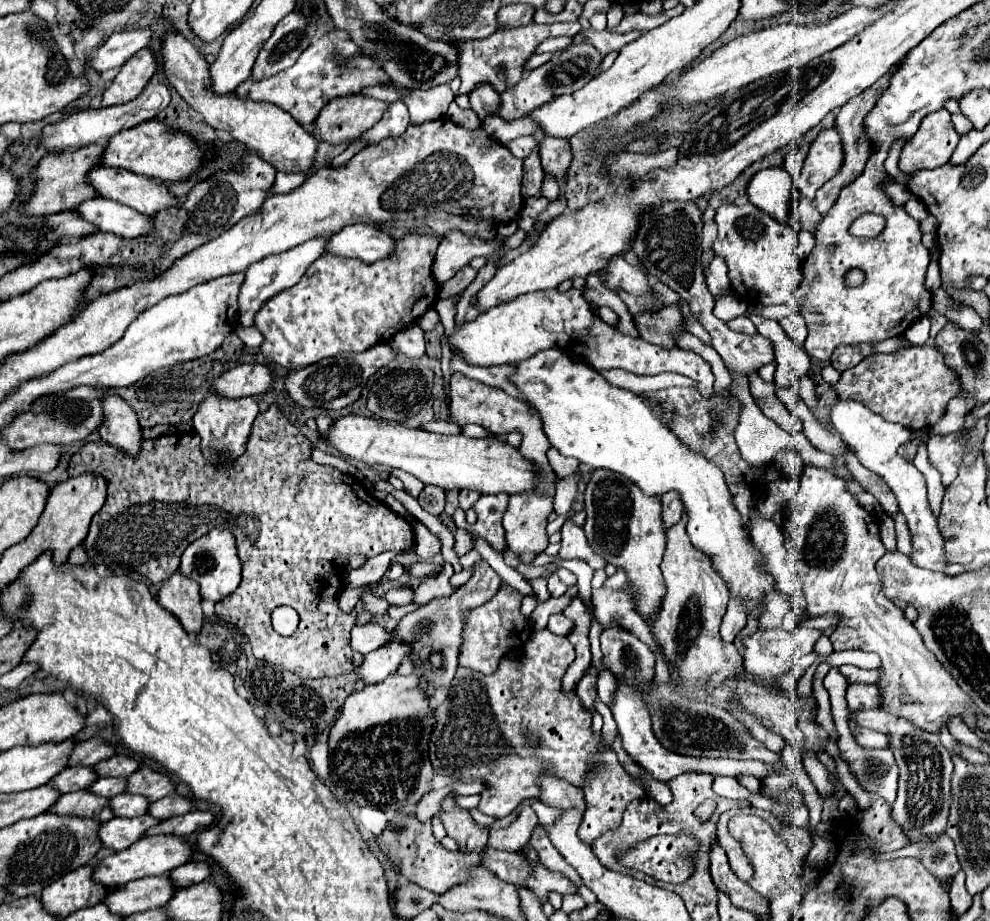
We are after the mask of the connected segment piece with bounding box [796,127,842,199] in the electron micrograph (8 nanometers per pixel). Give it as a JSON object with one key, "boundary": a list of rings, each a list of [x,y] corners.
{"boundary":[[[834,127],[824,129],[808,145],[808,155],[804,161],[802,175],[796,179],[796,189],[812,199],[816,191],[832,177],[842,165],[842,143]]]}

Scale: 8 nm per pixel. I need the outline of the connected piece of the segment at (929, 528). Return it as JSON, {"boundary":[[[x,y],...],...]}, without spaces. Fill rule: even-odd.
{"boundary":[[[842,397],[834,399],[830,419],[832,419],[834,429],[840,433],[842,441],[852,449],[852,453],[858,457],[858,461],[864,467],[868,467],[870,471],[884,477],[884,481],[894,491],[894,495],[898,499],[898,505],[900,505],[900,509],[902,509],[902,513],[908,521],[908,527],[910,527],[910,533],[912,533],[912,545],[914,545],[914,551],[910,555],[912,563],[920,565],[922,569],[930,569],[930,571],[946,571],[946,567],[950,563],[946,561],[944,537],[942,537],[942,533],[936,525],[936,517],[932,515],[932,509],[930,509],[928,499],[926,499],[924,475],[912,465],[912,461],[900,457],[896,453],[900,445],[910,441],[910,431],[904,425],[888,423],[888,421],[880,419],[878,413],[870,411],[860,401],[854,401],[854,399],[846,401]]]}

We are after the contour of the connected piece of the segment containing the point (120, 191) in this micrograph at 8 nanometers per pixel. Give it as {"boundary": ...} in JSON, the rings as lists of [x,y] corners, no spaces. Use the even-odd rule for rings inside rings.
{"boundary":[[[94,167],[86,177],[100,197],[132,207],[144,215],[154,215],[160,209],[178,205],[178,199],[172,197],[162,183],[126,169]]]}

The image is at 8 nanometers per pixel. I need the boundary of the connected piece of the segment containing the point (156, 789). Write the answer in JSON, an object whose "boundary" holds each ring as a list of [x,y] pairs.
{"boundary":[[[142,767],[126,777],[126,791],[144,795],[148,801],[158,801],[160,797],[174,791],[174,785],[170,783],[168,775]]]}

